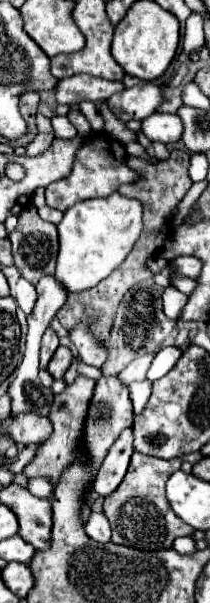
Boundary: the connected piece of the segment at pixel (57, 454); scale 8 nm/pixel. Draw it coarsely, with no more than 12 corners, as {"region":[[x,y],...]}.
{"region":[[94,380],[54,396],[54,430],[24,468],[56,480],[74,458]]}

